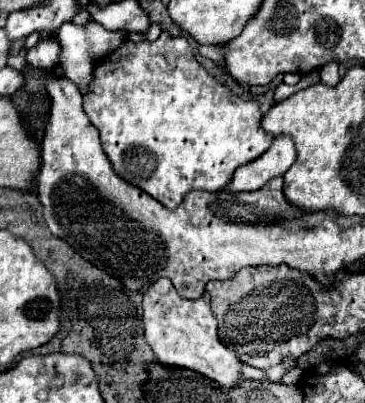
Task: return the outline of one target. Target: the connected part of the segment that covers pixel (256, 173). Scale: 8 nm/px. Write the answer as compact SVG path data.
M288 136L278 138L274 140L272 148L264 152L260 158L236 168L226 190L232 194L260 190L272 178L282 176L294 164L294 160L296 160L296 150L292 140Z

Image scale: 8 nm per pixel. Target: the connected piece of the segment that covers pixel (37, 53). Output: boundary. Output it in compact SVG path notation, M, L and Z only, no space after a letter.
M54 36L50 38L42 38L28 54L26 54L26 62L32 68L40 68L40 70L52 70L54 66L58 66L58 42Z

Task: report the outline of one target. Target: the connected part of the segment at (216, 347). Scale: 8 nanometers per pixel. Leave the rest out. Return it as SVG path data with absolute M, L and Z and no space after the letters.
M160 278L144 292L142 310L144 310L142 320L144 320L146 344L154 350L160 362L178 368L190 368L214 380L220 386L230 386L242 378L238 370L240 360L236 360L234 352L224 348L218 340L216 334L218 324L216 318L212 316L210 298L206 292L198 300L186 300L178 296L168 278Z

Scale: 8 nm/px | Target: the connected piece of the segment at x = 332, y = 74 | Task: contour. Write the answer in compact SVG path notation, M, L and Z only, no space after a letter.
M330 62L326 66L320 68L320 78L324 84L328 86L336 86L340 82L340 74L338 74L338 62Z

